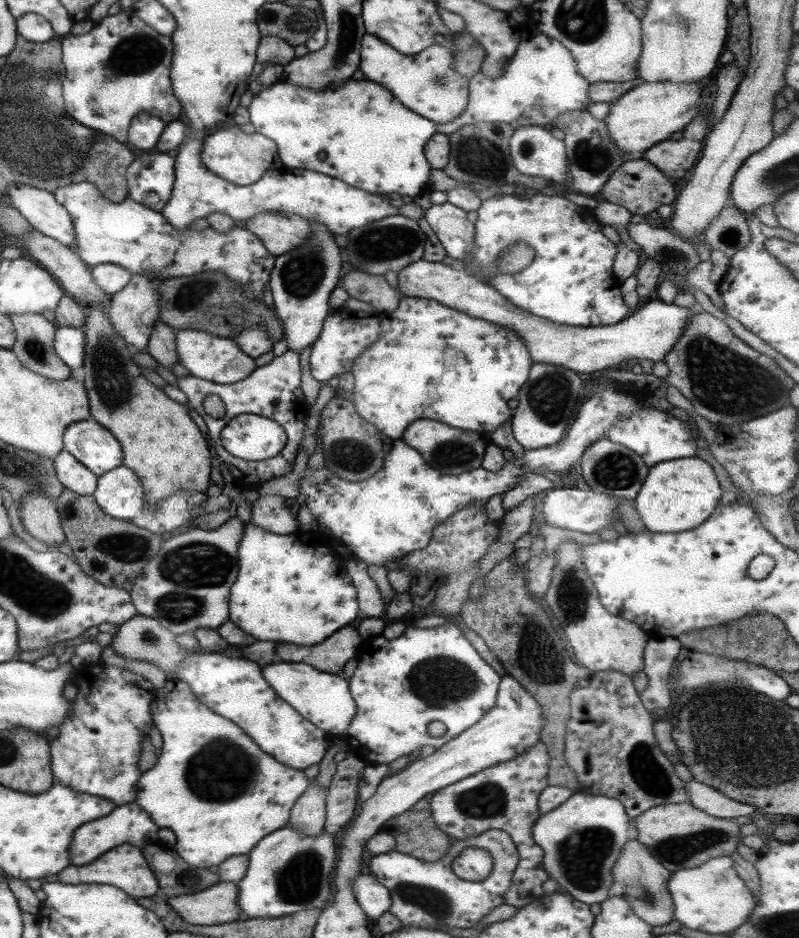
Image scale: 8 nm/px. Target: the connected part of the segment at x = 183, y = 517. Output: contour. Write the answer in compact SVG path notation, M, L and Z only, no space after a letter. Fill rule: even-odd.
M119 466L97 477L97 484L92 497L97 506L111 518L131 522L133 526L145 528L151 534L163 534L163 532L171 532L177 528L182 530L194 526L199 514L191 512L191 508L202 503L208 496L206 491L191 492L191 494L175 492L175 494L169 494L165 500L161 500L153 506L145 506L143 504L144 491L139 478L129 468Z

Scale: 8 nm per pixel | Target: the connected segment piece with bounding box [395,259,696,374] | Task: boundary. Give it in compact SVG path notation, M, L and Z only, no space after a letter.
M422 259L403 266L397 272L396 290L405 297L433 300L438 306L462 312L484 322L497 324L499 329L510 331L523 342L531 363L549 364L571 370L576 374L589 374L609 369L623 360L663 360L679 339L685 321L695 313L696 307L679 308L659 299L648 301L632 315L613 325L570 327L560 325L546 318L535 316L509 303L503 295L481 279L470 276L463 270Z

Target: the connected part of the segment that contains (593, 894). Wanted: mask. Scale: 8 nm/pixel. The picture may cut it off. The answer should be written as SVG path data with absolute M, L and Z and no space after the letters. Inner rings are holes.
M573 794L548 814L537 818L531 830L535 844L541 848L541 869L549 879L575 900L583 904L597 904L609 897L609 886L612 884L611 867L617 861L618 853L628 842L632 834L632 821L626 816L623 805L614 798L605 795Z

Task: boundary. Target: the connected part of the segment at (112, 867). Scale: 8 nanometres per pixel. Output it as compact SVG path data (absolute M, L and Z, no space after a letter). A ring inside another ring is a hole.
M129 844L115 846L113 850L100 854L99 858L87 866L67 866L65 870L61 870L61 873L57 874L56 882L61 882L61 884L111 884L133 898L147 898L157 892L157 882L147 866L141 850L135 846L129 846Z

